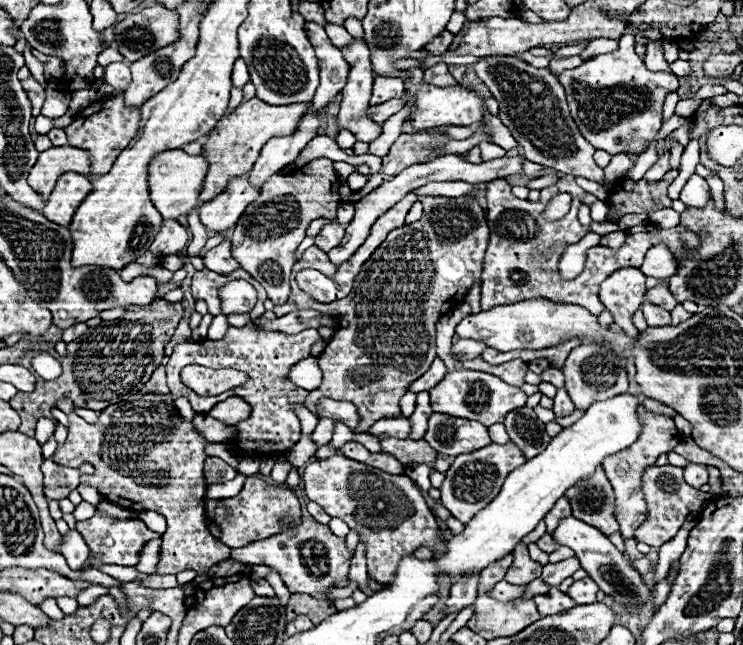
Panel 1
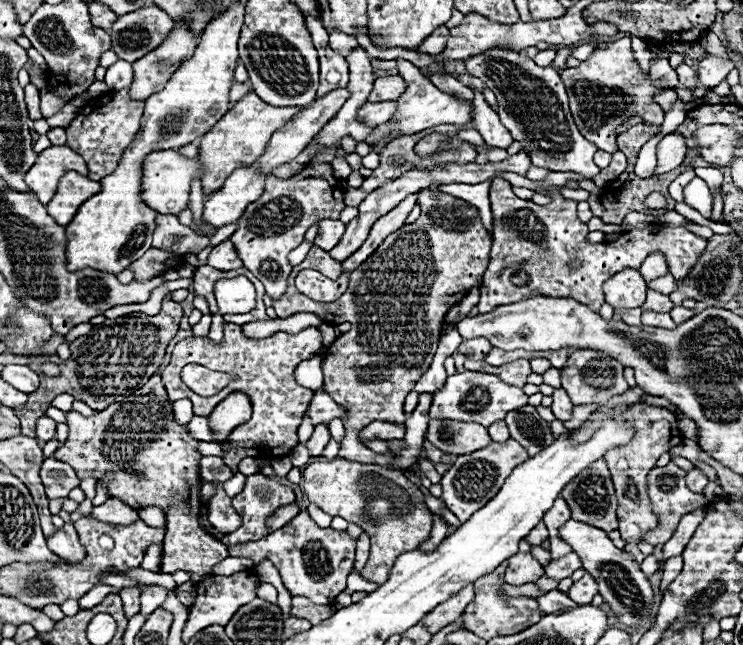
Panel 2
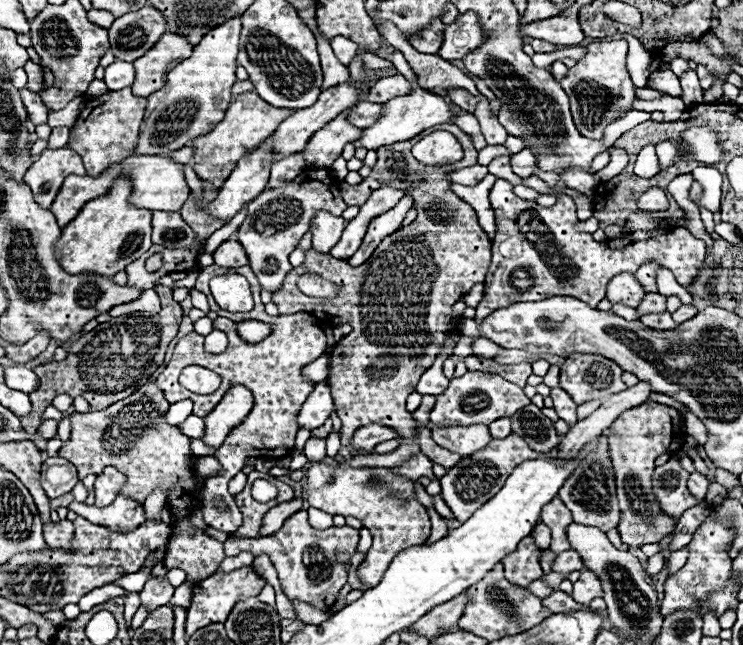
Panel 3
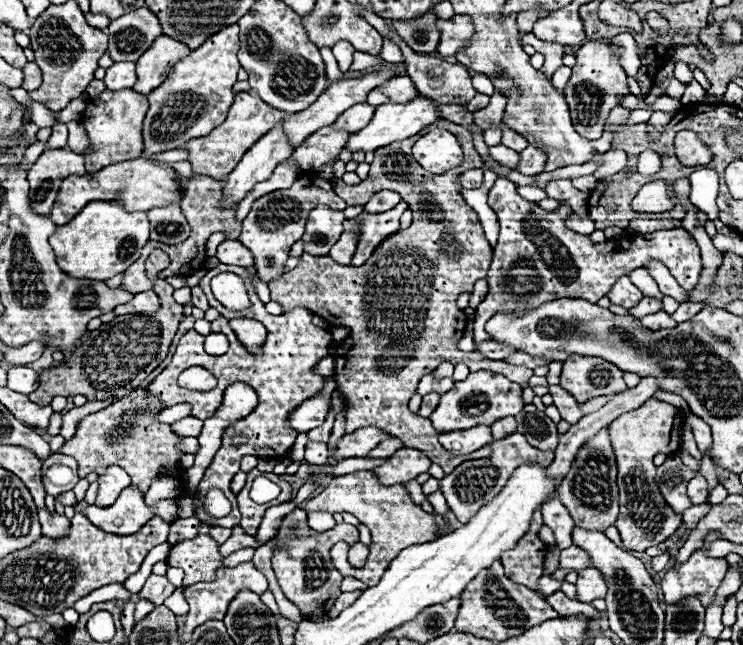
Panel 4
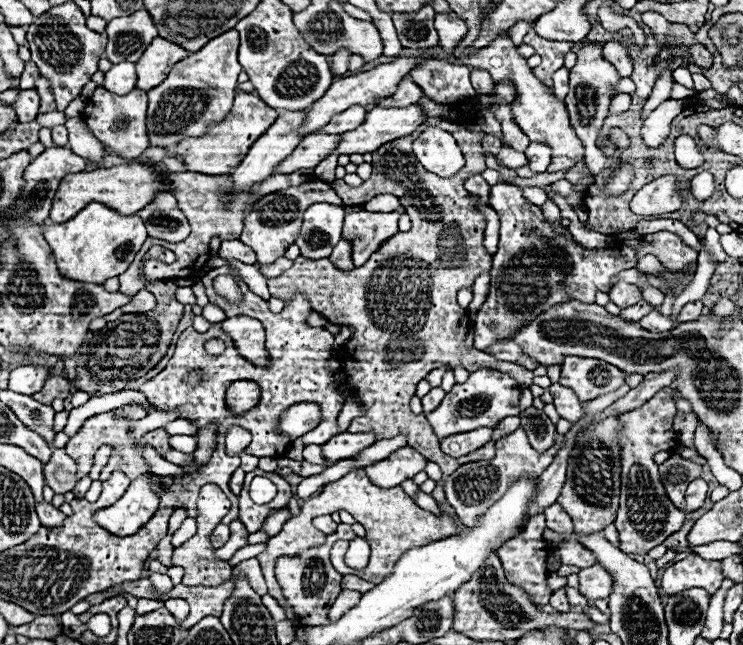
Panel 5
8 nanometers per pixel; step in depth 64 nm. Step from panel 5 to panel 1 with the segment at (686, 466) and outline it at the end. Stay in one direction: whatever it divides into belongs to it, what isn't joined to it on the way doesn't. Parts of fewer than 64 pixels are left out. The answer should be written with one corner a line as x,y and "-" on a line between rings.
670,464
650,466
650,468
646,468
642,478
644,478
642,492
644,492
644,500
648,502
648,520
644,522
644,526
640,526
636,530
636,540
658,548
664,542
668,542
670,538
674,538
676,530
682,526
682,522
686,520
686,516
690,512
698,512
704,508
710,494
700,492
696,488
690,488
682,478
682,468
670,466

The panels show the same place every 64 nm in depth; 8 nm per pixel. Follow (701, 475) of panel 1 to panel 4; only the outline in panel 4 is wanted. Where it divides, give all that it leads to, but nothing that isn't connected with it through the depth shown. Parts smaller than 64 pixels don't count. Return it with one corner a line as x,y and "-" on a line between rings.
696,474
690,480
690,484
688,484
688,496
690,496
690,502
694,506
706,502
706,498
708,498
708,484
706,484
706,480
700,474

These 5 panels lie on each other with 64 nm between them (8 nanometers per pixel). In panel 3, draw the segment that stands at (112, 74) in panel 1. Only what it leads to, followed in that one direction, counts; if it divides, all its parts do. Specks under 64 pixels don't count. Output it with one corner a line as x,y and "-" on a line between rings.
116,60
106,68
106,76
104,82
108,86
108,90
122,90
126,86
134,84
134,66
132,62
124,62
124,60

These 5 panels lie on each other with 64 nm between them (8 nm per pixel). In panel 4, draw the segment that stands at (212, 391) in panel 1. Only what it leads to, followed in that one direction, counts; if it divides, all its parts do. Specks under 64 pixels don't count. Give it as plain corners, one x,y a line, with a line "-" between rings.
186,368
182,374
180,374
180,386
186,386
190,390
212,390
216,386
216,378
204,370
204,368

